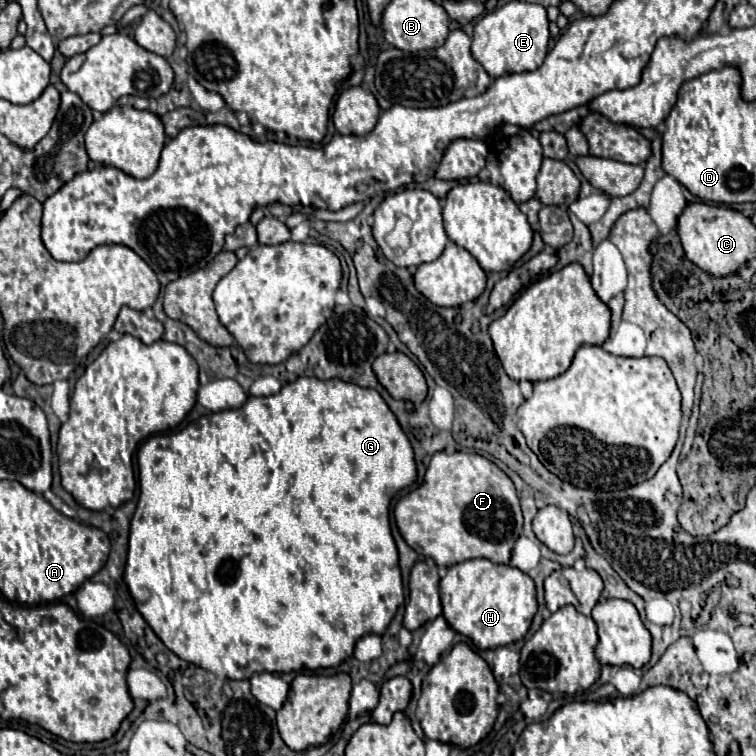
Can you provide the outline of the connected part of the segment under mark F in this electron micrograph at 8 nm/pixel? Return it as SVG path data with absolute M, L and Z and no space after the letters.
M436 452L424 484L396 504L394 518L408 546L446 568L470 558L508 564L524 524L514 482L494 462L464 452Z

